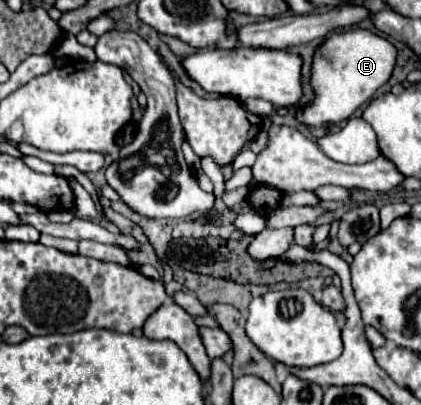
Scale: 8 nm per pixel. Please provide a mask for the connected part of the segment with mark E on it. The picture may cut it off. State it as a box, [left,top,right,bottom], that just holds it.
[295,28,397,128]

